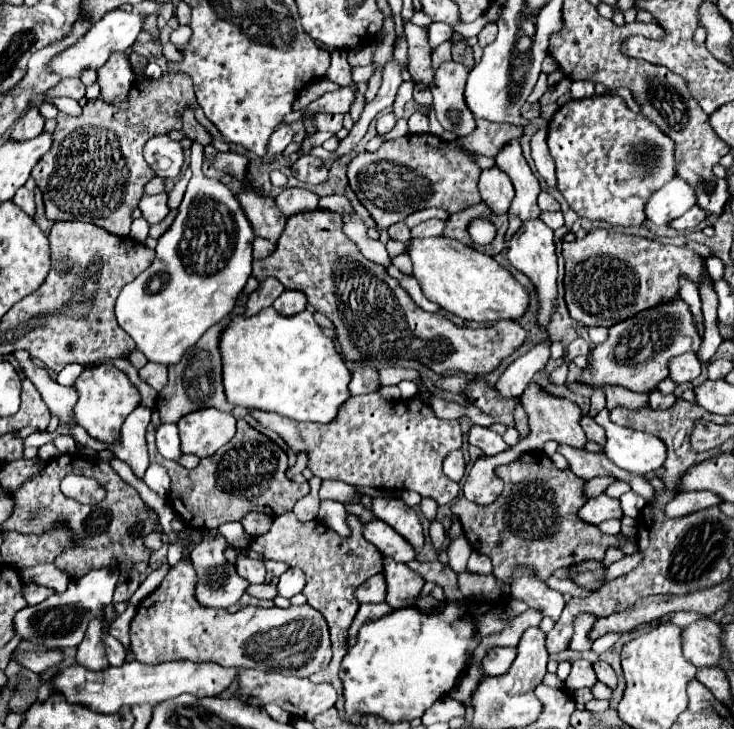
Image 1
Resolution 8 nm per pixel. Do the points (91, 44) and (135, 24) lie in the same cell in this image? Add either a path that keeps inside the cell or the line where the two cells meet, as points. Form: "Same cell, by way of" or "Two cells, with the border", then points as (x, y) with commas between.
Same cell, by way of (127, 27)

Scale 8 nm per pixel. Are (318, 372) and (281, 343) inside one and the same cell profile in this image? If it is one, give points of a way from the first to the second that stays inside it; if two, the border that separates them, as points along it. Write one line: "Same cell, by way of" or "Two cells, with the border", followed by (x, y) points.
Same cell, by way of (309, 362)

